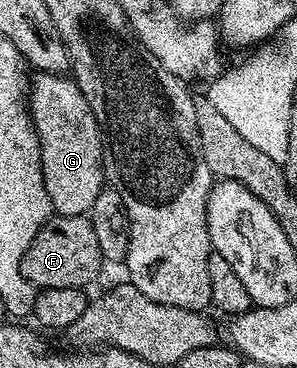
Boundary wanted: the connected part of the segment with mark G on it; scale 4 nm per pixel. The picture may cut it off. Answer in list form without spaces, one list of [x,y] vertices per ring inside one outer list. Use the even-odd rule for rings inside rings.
[[[38,73],[27,90],[29,119],[41,145],[43,184],[53,205],[53,214],[88,215],[95,196],[106,185],[101,164],[101,127],[72,77],[64,73]]]

